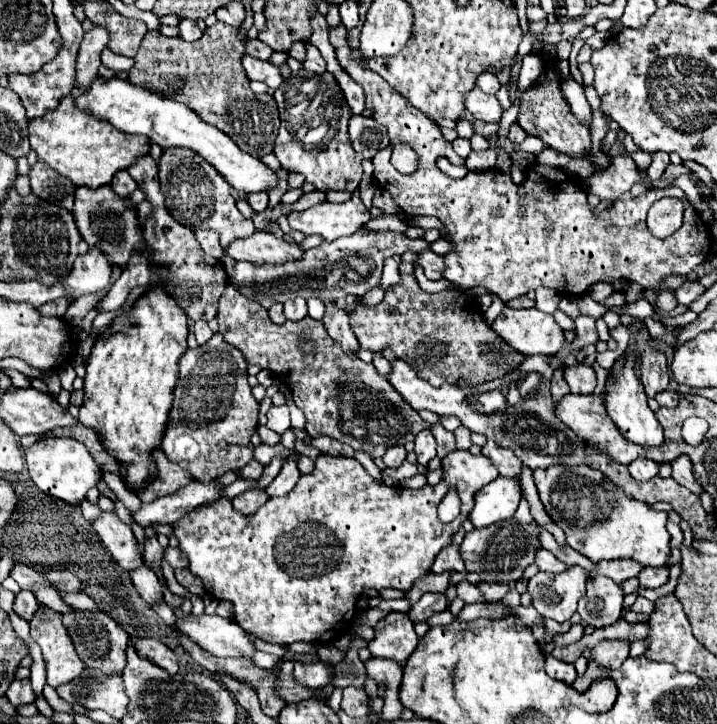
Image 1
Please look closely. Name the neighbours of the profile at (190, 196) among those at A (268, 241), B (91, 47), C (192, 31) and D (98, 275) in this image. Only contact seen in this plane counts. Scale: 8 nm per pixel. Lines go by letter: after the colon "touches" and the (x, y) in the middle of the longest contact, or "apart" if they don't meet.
A: touches (239, 238)
B: apart
C: apart
D: apart

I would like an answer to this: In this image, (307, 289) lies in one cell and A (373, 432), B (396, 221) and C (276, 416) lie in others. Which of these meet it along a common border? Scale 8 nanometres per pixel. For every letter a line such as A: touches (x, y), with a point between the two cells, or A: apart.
A: touches (248, 297)
B: touches (384, 229)
C: apart

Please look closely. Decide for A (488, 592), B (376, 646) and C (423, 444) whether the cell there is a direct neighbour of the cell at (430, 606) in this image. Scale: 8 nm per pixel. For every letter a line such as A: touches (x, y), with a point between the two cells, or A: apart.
A: apart
B: touches (409, 618)
C: apart

